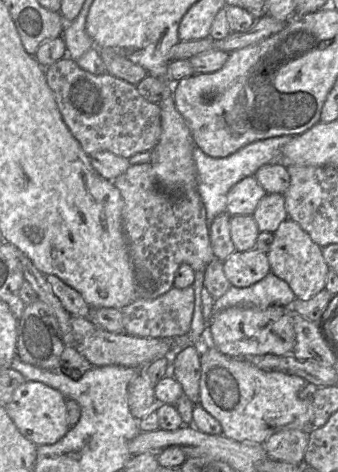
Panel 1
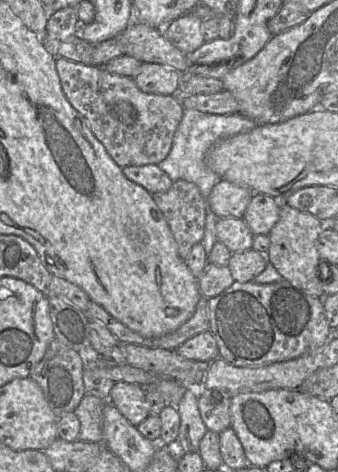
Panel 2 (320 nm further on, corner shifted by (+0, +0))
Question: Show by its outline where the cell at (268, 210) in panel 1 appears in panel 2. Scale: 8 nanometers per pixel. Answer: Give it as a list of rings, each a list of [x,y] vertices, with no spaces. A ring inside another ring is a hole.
[[[253,193],[243,215],[254,235],[269,235],[279,220],[281,202],[262,193]]]

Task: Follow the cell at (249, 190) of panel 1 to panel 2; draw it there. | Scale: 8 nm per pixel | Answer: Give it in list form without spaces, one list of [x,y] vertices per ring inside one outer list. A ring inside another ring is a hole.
[[[220,180],[212,188],[209,203],[217,218],[241,218],[251,199],[252,192],[227,180]]]

